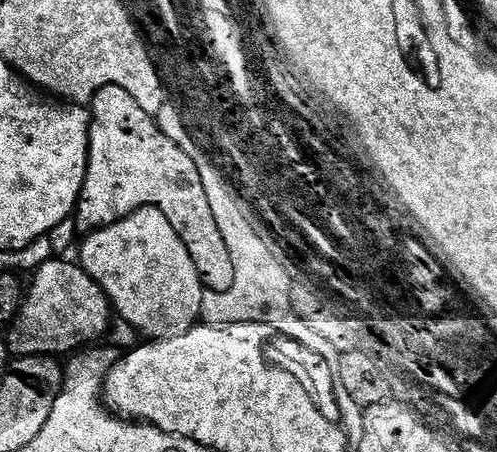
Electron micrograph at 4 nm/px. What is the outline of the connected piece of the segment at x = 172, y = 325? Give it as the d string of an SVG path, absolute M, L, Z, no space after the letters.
M140 206L128 218L102 226L100 230L92 230L86 235L83 247L79 250L78 261L83 270L107 293L116 315L119 314L147 340L172 338L189 332L192 326L200 321L203 312L203 295L205 287L199 279L197 264L193 264L193 256L189 256L189 248L173 232L173 224L165 220L156 206Z

